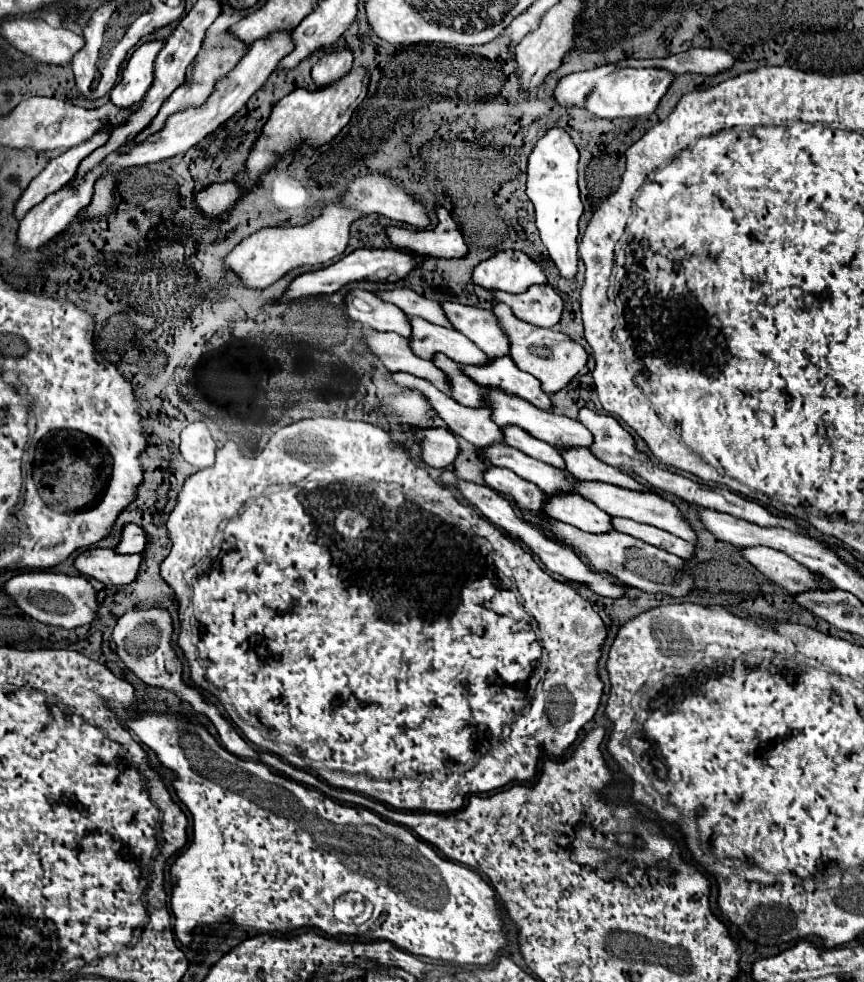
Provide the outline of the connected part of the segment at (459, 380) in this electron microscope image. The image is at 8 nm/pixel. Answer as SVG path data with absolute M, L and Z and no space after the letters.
M435 353L435 357L431 359L433 365L441 371L445 371L447 375L447 385L449 385L449 395L465 405L465 407L481 407L481 393L477 393L477 383L469 377L465 377L461 373L461 369L457 369L457 363L449 361L449 357Z

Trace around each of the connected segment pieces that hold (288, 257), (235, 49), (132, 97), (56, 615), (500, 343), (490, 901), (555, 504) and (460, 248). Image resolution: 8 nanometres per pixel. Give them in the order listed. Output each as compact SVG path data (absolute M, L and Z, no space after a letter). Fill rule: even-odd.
M369 175L355 179L347 193L341 197L339 203L329 205L321 217L311 221L303 227L263 227L261 231L245 237L239 245L233 247L223 259L225 267L235 273L235 277L247 287L247 289L263 289L281 279L285 273L301 267L301 265L317 265L331 261L339 257L347 247L349 237L349 225L351 221L359 219L361 215L369 213L381 213L393 221L407 223L411 227L427 227L429 217L425 209L415 203L403 187L395 185L391 179L383 175Z
M225 33L207 37L207 39L203 41L203 49L201 49L199 55L195 57L195 59L197 59L197 69L193 69L193 81L189 81L189 85L179 85L179 87L165 99L165 103L161 105L159 113L153 117L153 121L149 123L149 127L145 127L133 141L145 141L149 135L161 131L161 129L165 127L167 117L171 117L173 113L177 113L177 111L181 111L181 109L201 107L201 105L207 101L207 97L215 91L217 81L223 79L223 77L237 65L237 61L241 59L241 55L245 55L245 53L241 53L241 45L237 45L237 41L229 41L229 37L225 37Z
M151 39L135 49L127 67L123 69L121 81L111 91L111 101L117 107L135 105L147 95L153 83L155 57L163 49L163 43L165 43L163 39Z
M27 571L13 575L5 583L5 593L15 601L15 605L31 615L33 619L49 625L63 625L67 629L91 623L95 619L95 591L91 583L81 575L65 575L53 571Z
M443 301L441 309L445 311L451 325L469 337L469 341L473 341L487 357L509 355L509 341L505 333L501 333L497 319L493 319L493 313L451 301Z
M145 711L145 713L129 717L125 723L139 737L139 741L143 745L151 747L159 755L159 761L167 769L173 769L173 773L177 775L177 779L173 781L173 787L175 787L179 799L189 807L189 811L193 815L193 841L187 847L187 851L181 853L177 857L177 861L171 865L171 883L173 883L171 907L173 907L173 913L177 917L175 935L179 937L179 941L183 945L191 943L191 931L197 925L213 925L215 921L235 921L243 929L253 927L253 929L259 929L259 931L283 931L283 933L289 931L289 929L297 929L297 927L319 927L321 931L325 931L327 935L333 935L333 937L335 935L359 935L359 937L367 937L369 941L383 939L383 941L391 941L399 949L405 949L413 955L425 955L425 957L431 957L431 959L453 961L453 963L459 963L459 965L487 965L497 957L499 949L503 949L507 945L503 925L501 925L501 913L497 909L497 899L495 899L495 891L491 889L491 885L477 871L441 857L429 843L425 843L423 839L419 839L417 835L413 835L405 827L401 827L397 823L391 823L387 819L381 819L379 815L375 815L373 811L369 811L365 807L353 807L353 805L337 803L337 801L325 797L323 793L319 793L311 787L305 787L301 783L285 779L279 773L273 773L263 763L257 763L257 761L251 761L251 759L241 759L241 757L229 753L227 749L223 749L203 727L191 727L185 719L177 719L177 717L167 715L167 713L155 715L151 711ZM347 891L363 893L363 897L369 899L375 907L373 915L361 925L345 925L345 923L337 921L335 915L333 915L333 901L339 895L347 893Z
M545 493L545 513L589 533L611 531L609 515L577 493Z
M441 205L435 207L437 227L435 229L411 229L403 225L387 225L385 235L397 249L413 251L421 257L437 257L451 259L463 257L467 253L467 245L463 241L457 223L449 215L449 211Z

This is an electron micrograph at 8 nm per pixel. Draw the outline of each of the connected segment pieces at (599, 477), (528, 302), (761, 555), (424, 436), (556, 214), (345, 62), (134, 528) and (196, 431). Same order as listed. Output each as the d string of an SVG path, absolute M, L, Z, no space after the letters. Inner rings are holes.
M557 447L557 451L561 453L567 471L571 475L575 475L577 479L585 479L585 481L603 481L603 483L613 483L625 489L635 489L635 491L645 491L645 487L635 481L631 475L623 473L621 469L609 467L601 461L597 461L593 457L593 453L589 453L589 449L581 449L581 447Z
M533 285L525 293L491 291L491 295L493 301L509 305L513 313L527 323L539 327L553 327L561 319L563 301L551 285Z
M741 547L737 549L767 581L775 583L787 593L801 593L807 589L833 589L827 579L817 581L809 569L793 561L789 555L769 547Z
M413 429L409 431L409 435L423 443L419 451L419 461L429 467L445 469L459 453L457 439L449 429Z
M551 127L535 143L527 165L527 197L535 205L541 243L545 245L549 259L557 265L561 277L565 279L575 279L579 271L577 223L579 217L583 215L583 203L577 187L577 161L579 161L579 151L571 141L569 133L561 127Z
M343 47L343 49L337 49L335 53L323 57L311 69L311 77L319 89L329 87L331 83L343 79L351 71L351 67L353 67L353 53L351 53L351 49Z
M127 523L119 533L119 543L115 547L117 553L141 553L145 549L145 533L139 525Z
M205 419L191 421L181 431L181 455L185 457L185 461L195 465L197 469L213 465L215 441L211 439L211 433L209 433Z

